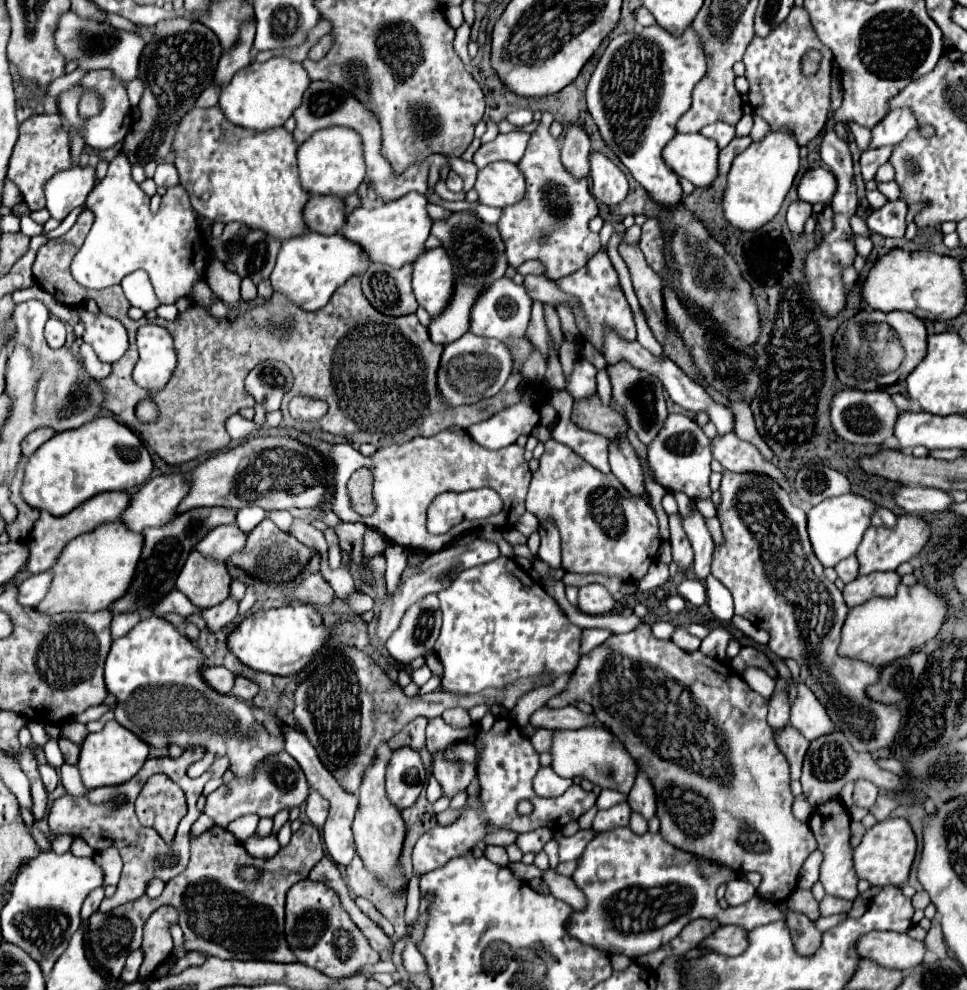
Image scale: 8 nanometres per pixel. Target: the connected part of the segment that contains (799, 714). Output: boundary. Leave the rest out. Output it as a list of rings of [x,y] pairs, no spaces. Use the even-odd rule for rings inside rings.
[[[792,659],[784,660],[797,686],[796,700],[790,708],[790,726],[798,728],[806,740],[814,740],[816,736],[822,736],[824,732],[832,732],[836,728],[832,720],[828,720],[828,714],[824,712],[822,704],[812,696],[812,692],[800,680],[800,667]]]

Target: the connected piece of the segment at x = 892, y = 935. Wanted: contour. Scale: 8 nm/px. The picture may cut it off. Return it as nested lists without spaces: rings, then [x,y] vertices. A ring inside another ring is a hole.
[[[868,932],[856,942],[856,954],[860,958],[894,970],[908,970],[920,964],[924,952],[924,942],[912,940],[908,934],[898,932]]]

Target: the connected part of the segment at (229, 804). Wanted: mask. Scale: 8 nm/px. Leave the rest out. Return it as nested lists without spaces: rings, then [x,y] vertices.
[[[280,752],[276,756],[270,756],[270,760],[264,760],[264,764],[256,770],[256,774],[250,780],[232,780],[230,784],[222,784],[212,794],[208,794],[204,814],[210,816],[216,826],[226,828],[228,822],[244,814],[274,818],[274,814],[284,808],[286,810],[300,808],[306,802],[308,794],[310,794],[310,786],[298,762],[290,754]]]

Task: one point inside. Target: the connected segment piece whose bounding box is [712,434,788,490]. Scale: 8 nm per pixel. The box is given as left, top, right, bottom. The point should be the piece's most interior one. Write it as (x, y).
(736, 455)

